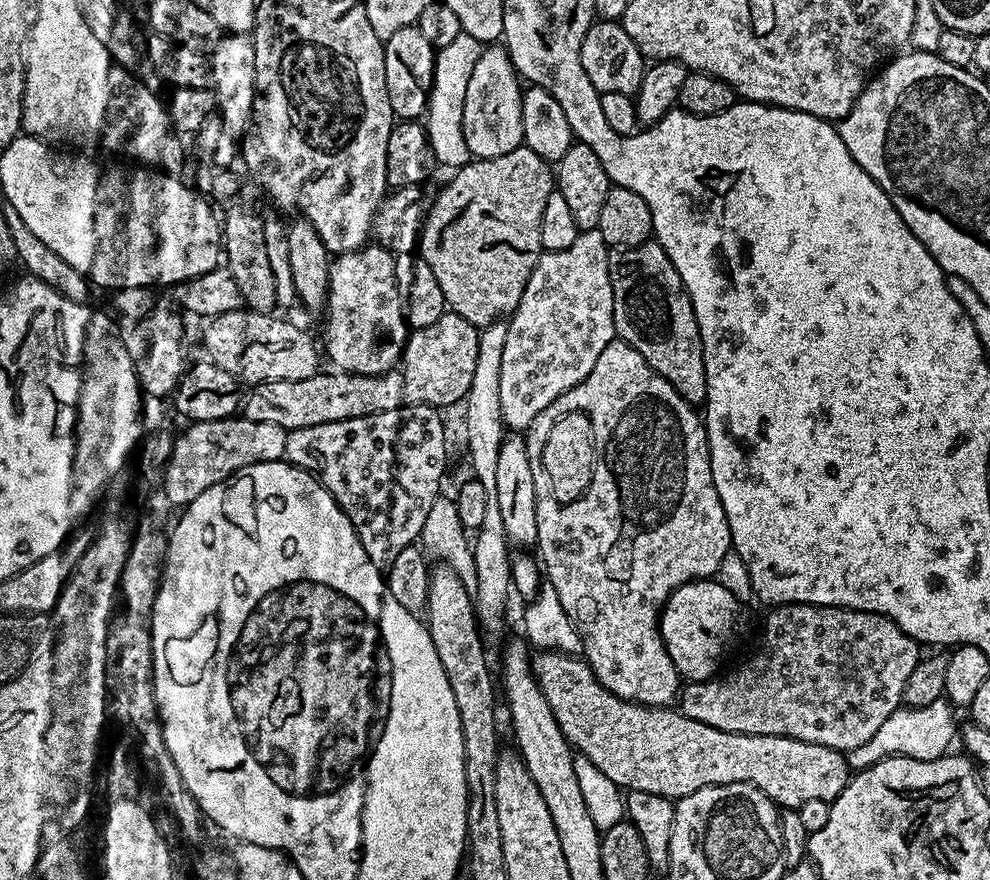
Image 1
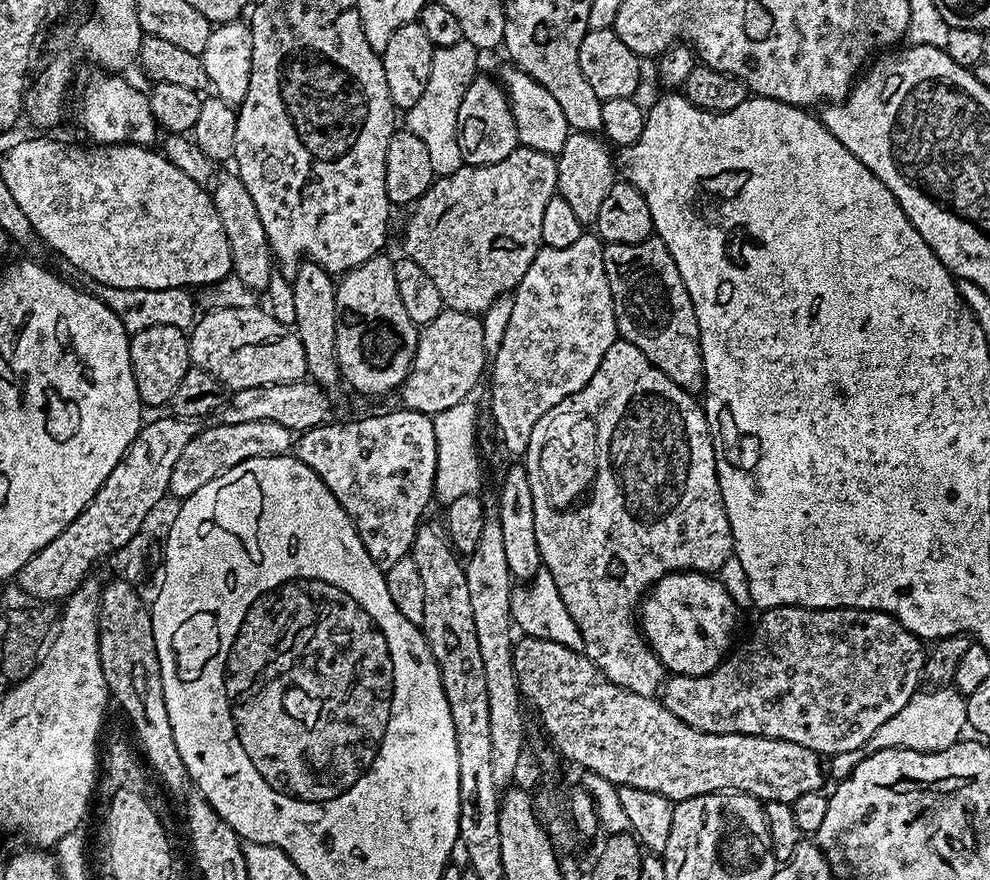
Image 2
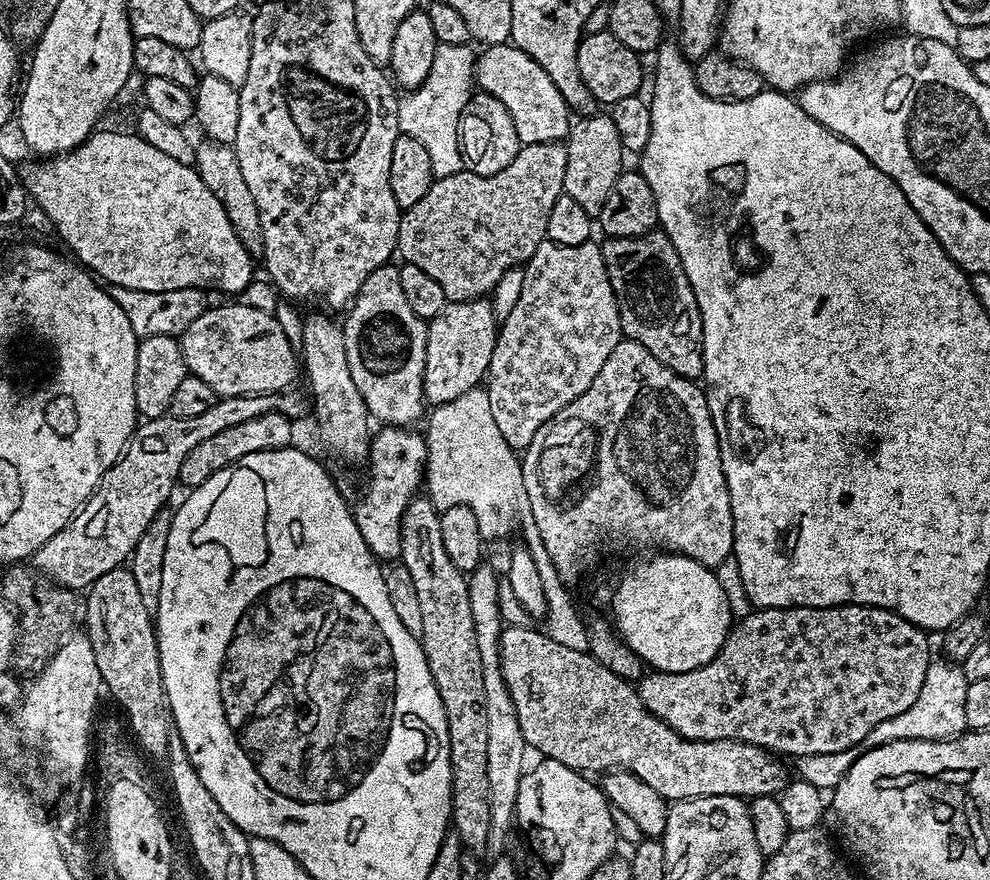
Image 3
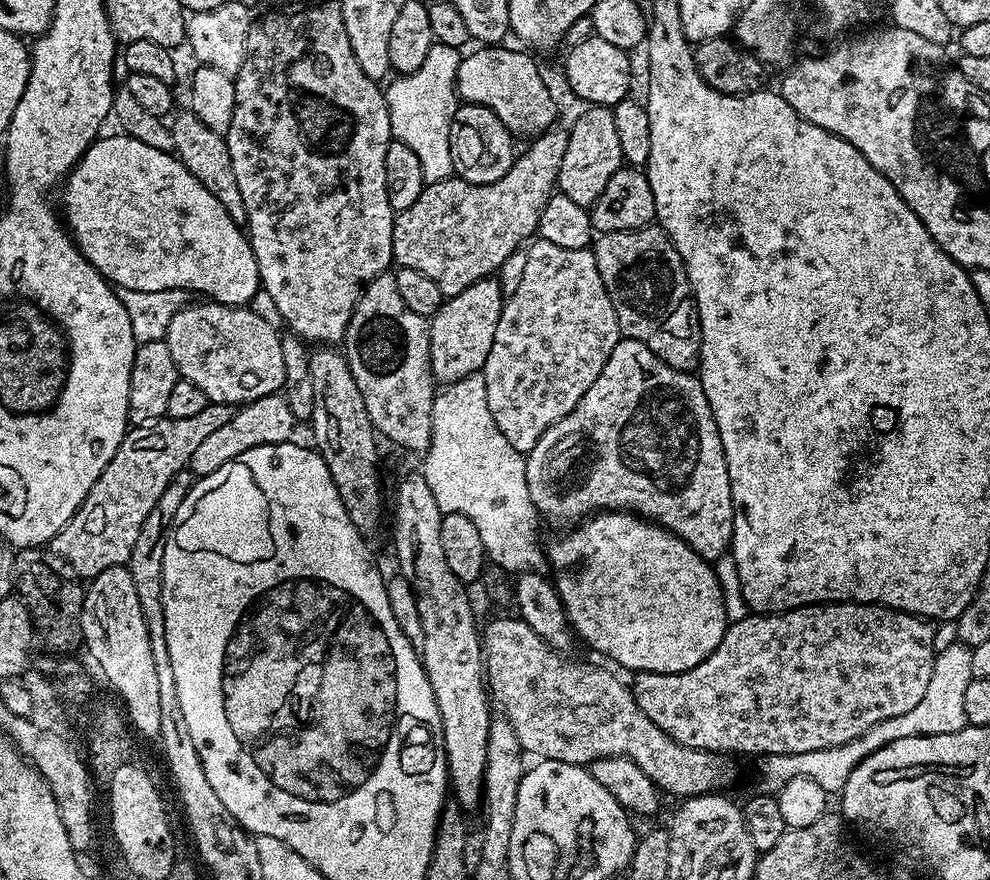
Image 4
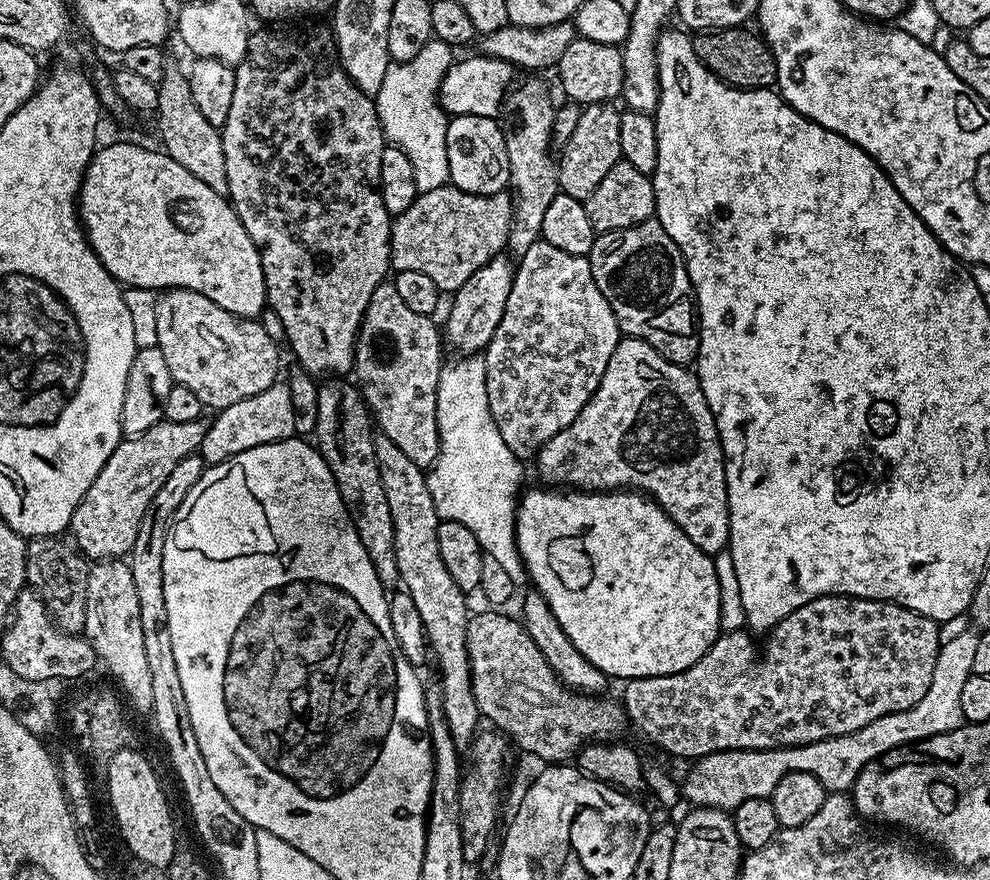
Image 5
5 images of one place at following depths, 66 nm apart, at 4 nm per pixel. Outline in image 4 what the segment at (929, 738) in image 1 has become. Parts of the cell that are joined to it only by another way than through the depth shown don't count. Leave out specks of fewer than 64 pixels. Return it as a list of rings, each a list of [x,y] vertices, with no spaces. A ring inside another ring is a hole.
[[[951,642],[943,649],[937,651],[937,656],[932,661],[929,685],[918,705],[906,714],[897,718],[886,719],[877,726],[871,727],[866,734],[857,739],[852,739],[840,747],[826,747],[822,750],[806,751],[804,754],[796,755],[772,755],[767,757],[762,774],[765,780],[778,790],[792,777],[811,778],[830,794],[839,793],[843,789],[843,782],[850,776],[853,770],[869,754],[876,752],[884,745],[892,741],[923,738],[934,734],[956,733],[958,730],[967,727],[966,710],[963,700],[966,689],[972,678],[970,670],[970,654],[968,649],[959,642]]]

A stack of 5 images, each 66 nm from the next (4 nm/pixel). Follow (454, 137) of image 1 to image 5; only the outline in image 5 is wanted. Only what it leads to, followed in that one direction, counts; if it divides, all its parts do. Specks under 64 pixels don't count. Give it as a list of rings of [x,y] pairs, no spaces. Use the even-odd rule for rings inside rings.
[[[438,39],[429,40],[410,62],[389,63],[382,86],[374,93],[376,113],[389,145],[401,148],[414,166],[417,193],[445,187],[449,183],[450,162],[446,146],[449,117],[440,107],[440,84],[454,62],[453,45]]]

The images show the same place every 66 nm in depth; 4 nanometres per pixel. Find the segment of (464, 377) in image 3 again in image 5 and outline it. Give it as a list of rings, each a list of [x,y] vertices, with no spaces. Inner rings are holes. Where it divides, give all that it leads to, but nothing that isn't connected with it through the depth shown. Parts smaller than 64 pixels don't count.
[[[501,254],[495,256],[490,262],[486,262],[486,266],[482,266],[478,270],[474,270],[474,274],[470,274],[470,278],[466,278],[466,282],[462,282],[462,286],[451,297],[452,305],[448,308],[448,317],[445,318],[444,324],[442,320],[442,336],[452,348],[457,348],[460,354],[480,354],[487,349],[490,338],[494,338],[494,330],[498,330],[498,322],[502,322],[502,314],[506,310],[506,298],[510,298],[510,286],[514,275],[513,265],[508,265],[509,257]]]

